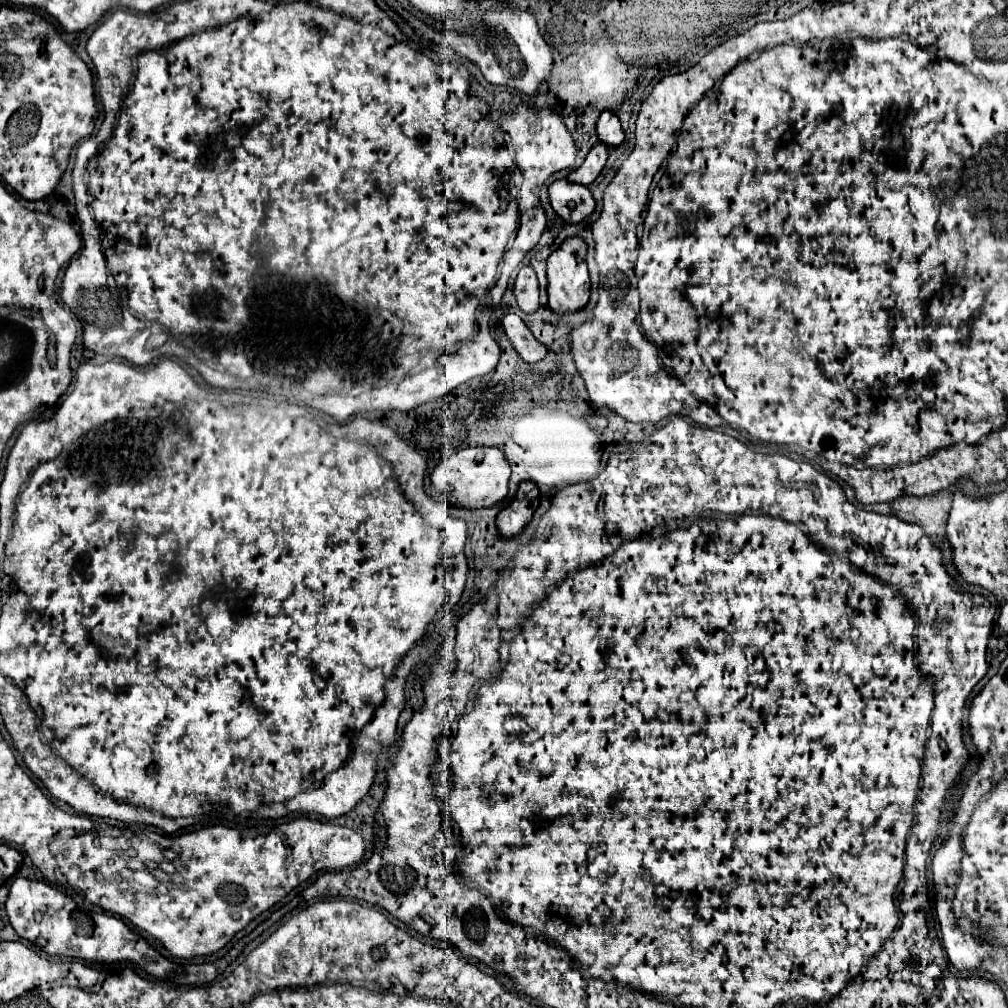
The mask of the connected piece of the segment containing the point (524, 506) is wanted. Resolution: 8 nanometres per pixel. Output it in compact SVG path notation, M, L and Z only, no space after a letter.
M521 483L515 499L507 507L503 507L497 515L499 535L503 539L517 537L531 521L537 507L539 507L539 489L535 487L535 483Z

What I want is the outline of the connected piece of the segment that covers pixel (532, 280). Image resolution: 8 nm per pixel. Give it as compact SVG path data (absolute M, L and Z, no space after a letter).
M525 265L519 271L513 293L517 297L517 305L525 313L533 313L539 309L539 281L537 281L535 269L531 265Z

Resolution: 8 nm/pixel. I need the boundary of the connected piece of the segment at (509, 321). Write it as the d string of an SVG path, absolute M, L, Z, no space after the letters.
M515 313L505 315L505 319L503 319L503 329L505 329L507 337L511 339L511 343L515 345L517 353L519 353L527 363L537 363L537 361L541 361L541 359L547 355L549 347L543 345L541 341L537 341L537 339L533 337L533 333L531 333L529 327L521 321L519 315L515 315Z

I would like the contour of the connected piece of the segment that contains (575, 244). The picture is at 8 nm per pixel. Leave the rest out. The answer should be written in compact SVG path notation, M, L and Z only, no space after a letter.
M579 237L567 239L547 261L547 279L549 279L549 307L557 315L571 315L581 311L589 303L589 273L587 273L587 245Z

